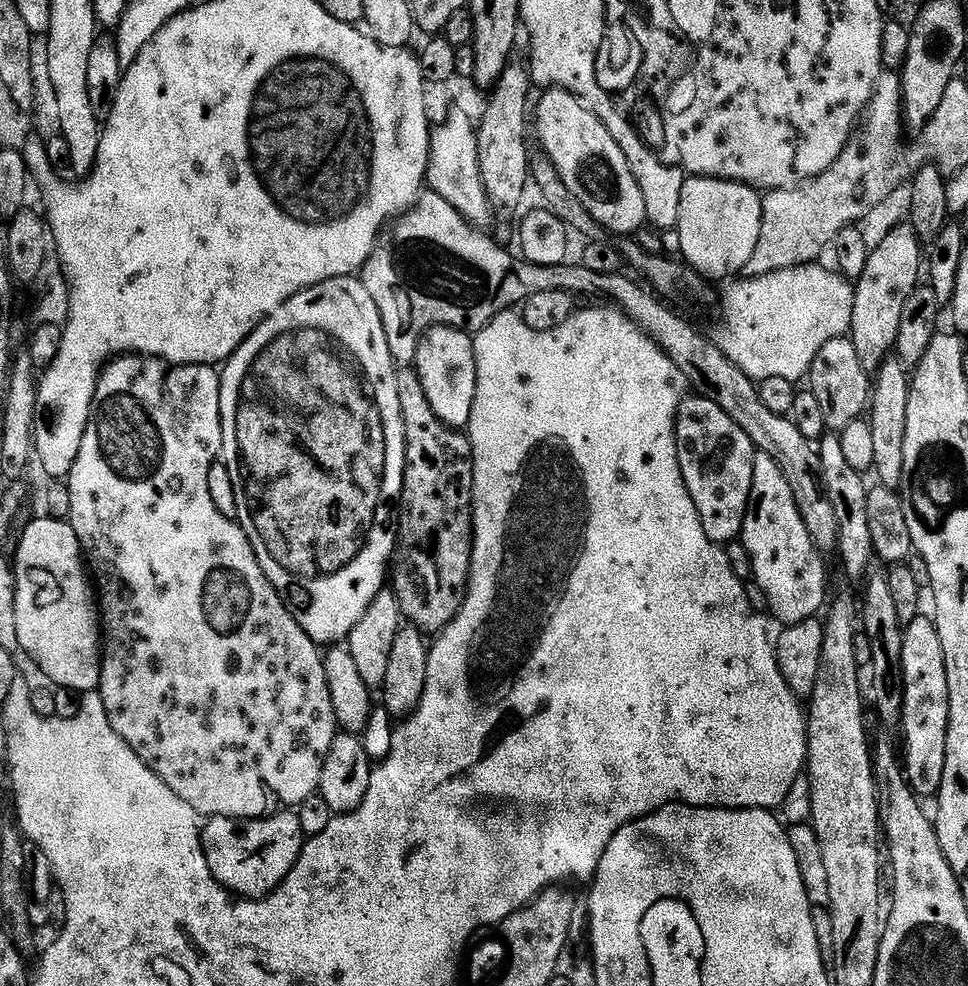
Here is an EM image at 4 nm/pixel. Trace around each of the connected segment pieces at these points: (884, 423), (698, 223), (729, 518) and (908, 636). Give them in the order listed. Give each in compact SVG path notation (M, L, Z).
M889 358L880 365L871 385L870 414L867 417L874 445L874 476L887 488L899 489L902 478L902 446L906 438L906 402L910 372L899 359Z
M690 170L685 171L678 225L679 247L701 276L715 282L723 276L735 277L743 273L744 264L750 262L754 246L758 246L763 205L761 193L749 184L739 184L736 180L717 180L715 176L699 176Z
M693 384L681 385L675 389L672 401L672 441L678 470L682 470L682 478L690 488L706 538L724 546L727 540L739 537L744 525L756 447L722 406L700 396Z
M918 614L913 620L907 621L904 628L904 641L902 642L902 662L900 663L900 678L902 681L902 706L900 707L899 727L904 727L904 744L902 740L902 759L908 774L908 783L912 785L913 792L921 798L935 797L942 786L942 770L946 770L946 734L950 722L950 702L948 701L948 687L946 686L946 662L942 658L942 641L938 638L935 619L931 615Z

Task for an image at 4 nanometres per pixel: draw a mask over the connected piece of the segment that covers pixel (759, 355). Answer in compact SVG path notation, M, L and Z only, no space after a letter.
M813 262L740 278L732 282L737 284L725 290L724 329L718 343L726 356L751 380L759 382L779 377L803 381L809 375L819 348L831 339L849 335L855 287L839 271L822 265Z

